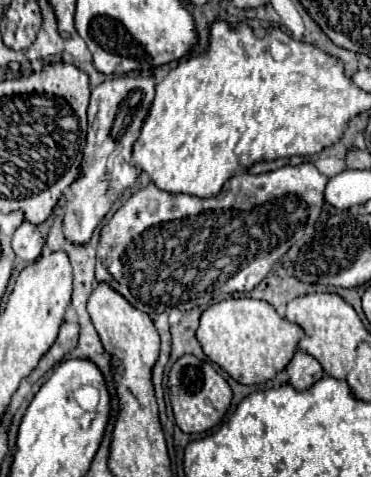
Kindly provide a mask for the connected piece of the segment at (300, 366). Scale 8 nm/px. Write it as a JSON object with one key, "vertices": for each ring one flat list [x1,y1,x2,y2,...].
{"vertices":[[297,352,291,358,291,362,287,364,287,374,289,374,289,384,295,390,307,390,317,380,323,378,321,364,313,356,309,356,305,352]]}

